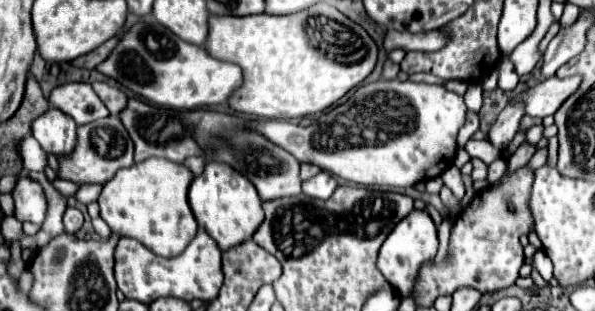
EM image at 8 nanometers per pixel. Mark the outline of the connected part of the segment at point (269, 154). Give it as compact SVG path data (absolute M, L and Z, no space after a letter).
M135 97L129 99L119 117L135 143L135 163L141 163L149 157L163 157L175 163L183 163L185 157L199 155L203 149L207 153L207 161L223 161L243 173L257 187L257 193L263 201L301 193L299 161L291 153L269 143L265 137L241 129L243 119L239 117L203 109L173 111L167 107L149 105Z

